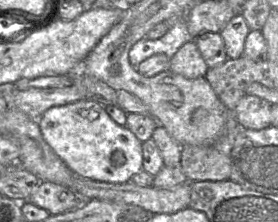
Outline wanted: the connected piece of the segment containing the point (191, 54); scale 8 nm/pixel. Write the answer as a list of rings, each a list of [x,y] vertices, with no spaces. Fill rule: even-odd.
[[[194,40],[183,44],[170,58],[168,69],[187,79],[204,77],[208,69]]]

